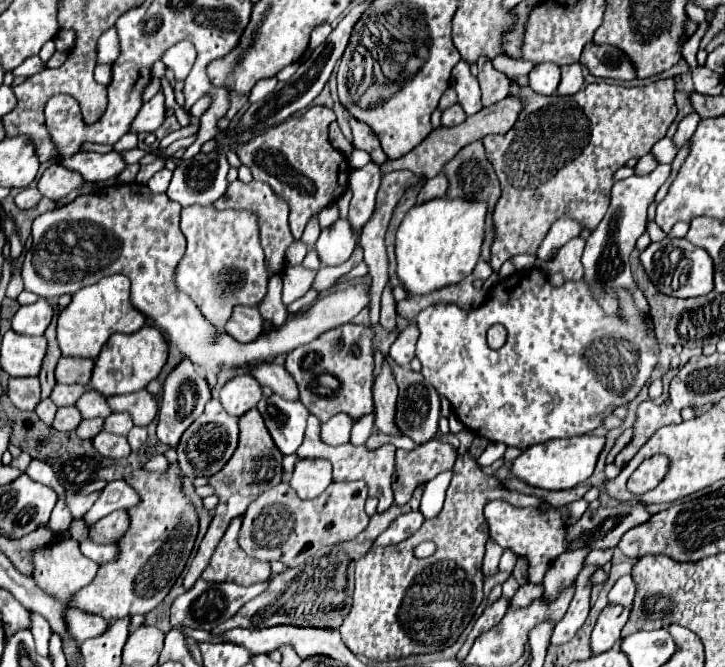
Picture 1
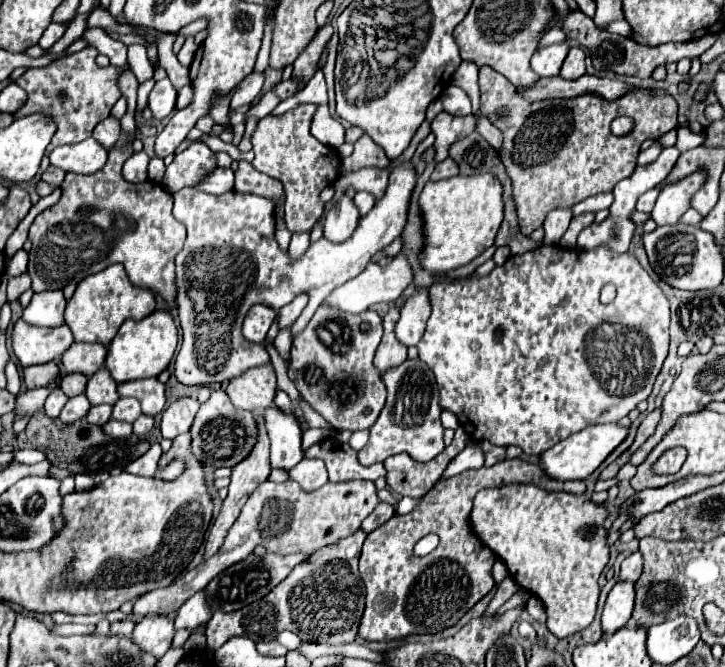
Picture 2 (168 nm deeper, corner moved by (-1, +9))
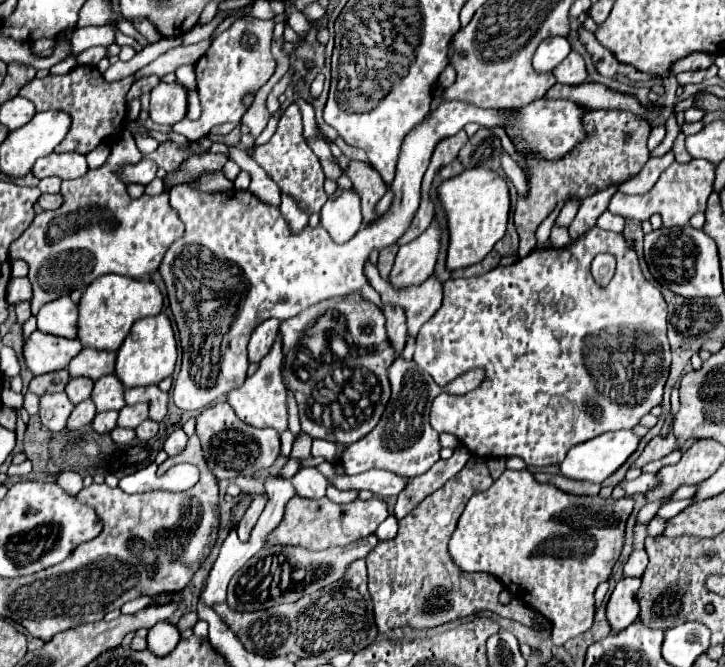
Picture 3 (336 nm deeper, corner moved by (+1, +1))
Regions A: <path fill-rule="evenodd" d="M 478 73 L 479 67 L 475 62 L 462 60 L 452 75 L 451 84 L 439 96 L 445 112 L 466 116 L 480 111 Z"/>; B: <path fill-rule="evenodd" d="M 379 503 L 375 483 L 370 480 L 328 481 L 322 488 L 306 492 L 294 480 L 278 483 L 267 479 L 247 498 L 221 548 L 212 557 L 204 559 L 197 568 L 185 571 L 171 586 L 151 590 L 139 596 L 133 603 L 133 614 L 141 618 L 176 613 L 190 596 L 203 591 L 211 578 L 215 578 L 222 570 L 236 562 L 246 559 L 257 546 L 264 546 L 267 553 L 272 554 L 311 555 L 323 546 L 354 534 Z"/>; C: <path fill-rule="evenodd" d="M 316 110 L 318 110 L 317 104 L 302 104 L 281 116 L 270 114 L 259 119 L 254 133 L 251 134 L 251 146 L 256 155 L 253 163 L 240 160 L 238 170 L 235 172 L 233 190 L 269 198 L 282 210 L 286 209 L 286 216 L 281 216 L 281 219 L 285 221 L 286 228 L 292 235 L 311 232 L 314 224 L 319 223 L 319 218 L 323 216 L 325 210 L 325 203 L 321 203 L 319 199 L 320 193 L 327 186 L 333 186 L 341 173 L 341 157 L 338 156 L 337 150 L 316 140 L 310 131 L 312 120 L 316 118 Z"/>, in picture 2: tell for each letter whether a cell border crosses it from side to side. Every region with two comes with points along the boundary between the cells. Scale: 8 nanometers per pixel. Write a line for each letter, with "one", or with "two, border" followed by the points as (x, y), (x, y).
A: two, border (451, 83), (457, 85), (468, 96), (471, 113)
B: one
C: two, border (253, 163), (257, 169), (275, 177), (283, 185), (285, 197), (281, 206)

